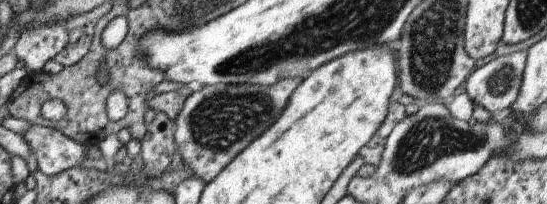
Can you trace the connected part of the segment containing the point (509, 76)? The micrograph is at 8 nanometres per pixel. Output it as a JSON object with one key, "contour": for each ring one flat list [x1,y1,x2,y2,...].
{"contour":[[525,50,513,51,510,54,490,60,470,73,465,78,464,88,472,104,481,106,488,112,508,108,516,98,520,86,521,74,525,65,525,54]]}

